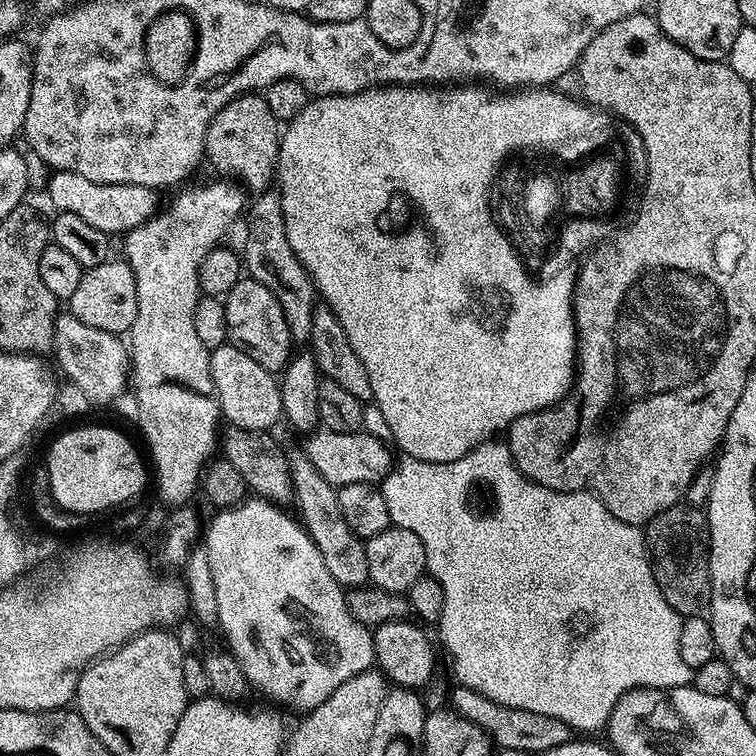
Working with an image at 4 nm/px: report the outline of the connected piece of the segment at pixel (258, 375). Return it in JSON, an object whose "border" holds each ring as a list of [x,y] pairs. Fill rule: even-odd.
{"border":[[[225,342],[222,346],[211,349],[208,354],[210,362],[210,378],[214,382],[216,397],[220,403],[220,415],[228,424],[233,424],[246,430],[258,430],[267,432],[275,429],[276,423],[281,423],[284,411],[282,410],[282,398],[280,397],[280,386],[277,377],[266,371],[250,354],[242,354],[242,350],[235,348],[233,344]]]}

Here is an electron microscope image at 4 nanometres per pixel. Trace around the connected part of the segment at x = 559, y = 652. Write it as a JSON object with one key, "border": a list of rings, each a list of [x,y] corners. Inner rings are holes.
{"border":[[[493,438],[485,444],[479,444],[462,458],[454,462],[422,462],[413,456],[404,456],[395,461],[394,467],[378,487],[382,498],[386,498],[386,510],[390,510],[392,524],[397,528],[414,530],[422,538],[426,550],[427,575],[439,580],[444,595],[442,618],[438,622],[440,640],[444,643],[444,652],[452,663],[453,681],[462,687],[474,689],[478,693],[518,710],[534,710],[534,714],[546,714],[566,722],[568,727],[580,734],[596,734],[608,723],[614,706],[621,698],[636,688],[686,688],[693,683],[694,670],[682,662],[678,651],[678,634],[682,634],[682,617],[662,598],[662,590],[652,573],[652,564],[648,560],[648,549],[644,542],[644,533],[635,524],[627,524],[614,514],[591,492],[555,492],[546,486],[527,480],[516,468],[507,443]],[[472,484],[492,484],[492,500],[496,505],[489,512],[475,512],[468,501]]]}

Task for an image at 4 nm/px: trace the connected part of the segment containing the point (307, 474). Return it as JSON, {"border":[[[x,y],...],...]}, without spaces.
{"border":[[[296,446],[293,452],[287,453],[288,469],[292,479],[292,495],[298,519],[308,531],[308,536],[318,546],[318,554],[322,554],[322,562],[326,562],[326,570],[345,589],[358,588],[369,583],[366,566],[366,550],[364,540],[350,530],[346,518],[342,518],[342,505],[338,503],[337,485],[326,482],[318,470],[314,470],[314,462],[304,453],[303,447]]]}

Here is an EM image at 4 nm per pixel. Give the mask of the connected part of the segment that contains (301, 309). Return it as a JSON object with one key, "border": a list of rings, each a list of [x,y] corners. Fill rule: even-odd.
{"border":[[[265,190],[253,200],[256,201],[253,204],[251,201],[246,208],[248,233],[244,236],[242,247],[243,267],[251,279],[262,282],[262,286],[266,286],[266,290],[278,298],[282,314],[286,314],[286,326],[290,328],[293,341],[300,346],[307,345],[312,335],[314,310],[318,303],[317,290],[302,262],[298,262],[294,250],[290,250],[279,191]]]}

